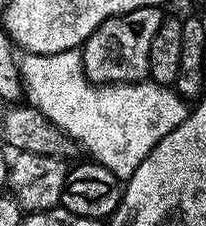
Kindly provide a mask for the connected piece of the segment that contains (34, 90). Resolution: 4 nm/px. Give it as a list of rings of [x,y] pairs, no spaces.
[[[70,49],[53,55],[26,54],[19,61],[19,76],[26,100],[37,111],[53,122],[58,129],[68,133],[80,150],[88,153],[92,162],[113,171],[113,175],[126,179],[141,167],[141,163],[157,147],[157,143],[169,131],[177,128],[189,112],[189,105],[174,88],[159,85],[156,81],[144,79],[117,85],[97,85],[88,79],[83,70],[83,54],[79,49]]]

